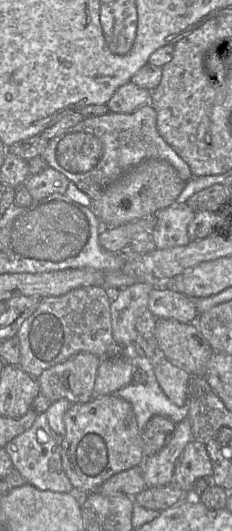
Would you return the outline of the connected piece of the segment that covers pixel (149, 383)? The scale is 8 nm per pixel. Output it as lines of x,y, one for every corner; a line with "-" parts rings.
152,365
147,368
146,374
144,384
129,383
115,393
131,404
140,432
154,415
163,415
175,424
185,419
188,416
188,401
181,407
172,403
160,388

